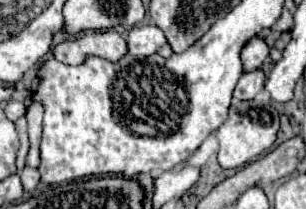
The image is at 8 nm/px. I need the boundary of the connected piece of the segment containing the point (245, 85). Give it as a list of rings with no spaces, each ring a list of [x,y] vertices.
[[[255,69],[255,71],[247,71],[241,75],[235,91],[233,91],[233,97],[237,99],[253,99],[265,85],[265,73],[261,69]]]

